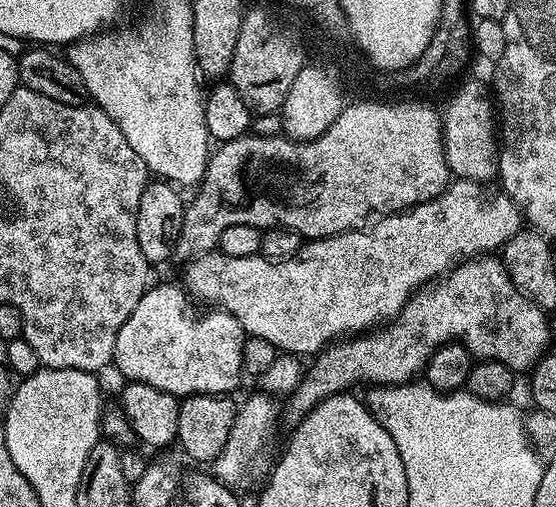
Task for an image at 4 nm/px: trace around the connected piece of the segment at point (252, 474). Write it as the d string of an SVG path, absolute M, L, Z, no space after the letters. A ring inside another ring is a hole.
M255 391L255 394L244 405L240 404L235 410L229 439L225 442L221 455L215 457L214 478L234 491L251 489L255 484L258 486L273 468L272 462L267 462L267 432L270 431L274 421L280 420L281 409L278 404L274 405L271 401L274 400L268 394Z

